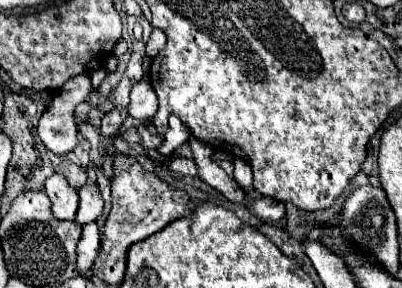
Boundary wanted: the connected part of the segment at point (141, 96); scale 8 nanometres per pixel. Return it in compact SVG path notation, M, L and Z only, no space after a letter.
M141 78L131 90L131 102L128 106L128 115L141 119L151 120L157 112L157 96L149 84L149 78Z

